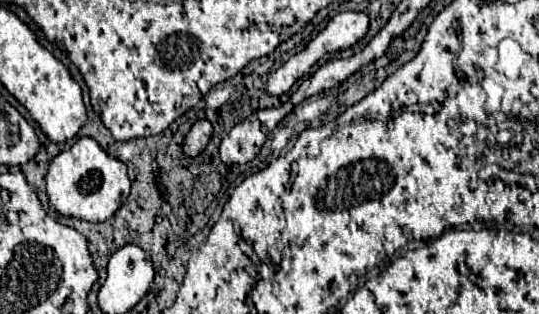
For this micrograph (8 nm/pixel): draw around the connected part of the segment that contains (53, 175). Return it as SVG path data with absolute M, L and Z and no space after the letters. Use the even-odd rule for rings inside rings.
M81 137L71 149L59 153L47 171L47 195L49 203L67 217L75 217L89 223L107 221L129 197L127 167L119 159L109 157L95 139Z

